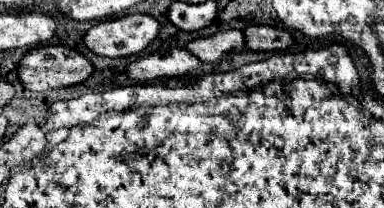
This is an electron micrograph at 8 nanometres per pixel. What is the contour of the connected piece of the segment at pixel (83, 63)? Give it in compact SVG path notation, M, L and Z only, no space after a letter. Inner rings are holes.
M47 45L31 49L19 63L17 63L17 75L19 81L29 91L47 91L47 89L61 89L69 85L83 83L93 73L93 65L77 51L63 47L63 45Z

